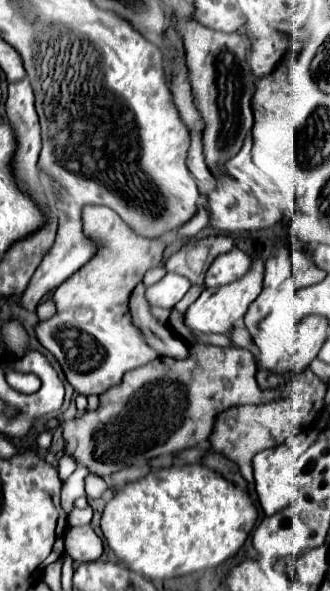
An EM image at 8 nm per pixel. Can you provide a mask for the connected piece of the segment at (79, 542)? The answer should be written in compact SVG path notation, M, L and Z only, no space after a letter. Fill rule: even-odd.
M69 526L65 534L65 552L75 562L93 562L103 554L103 542L91 526Z

